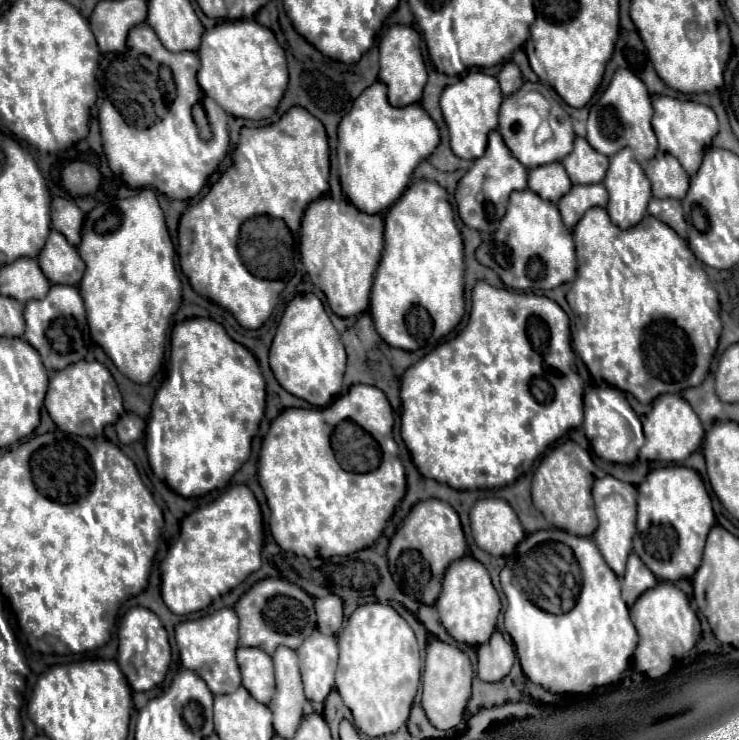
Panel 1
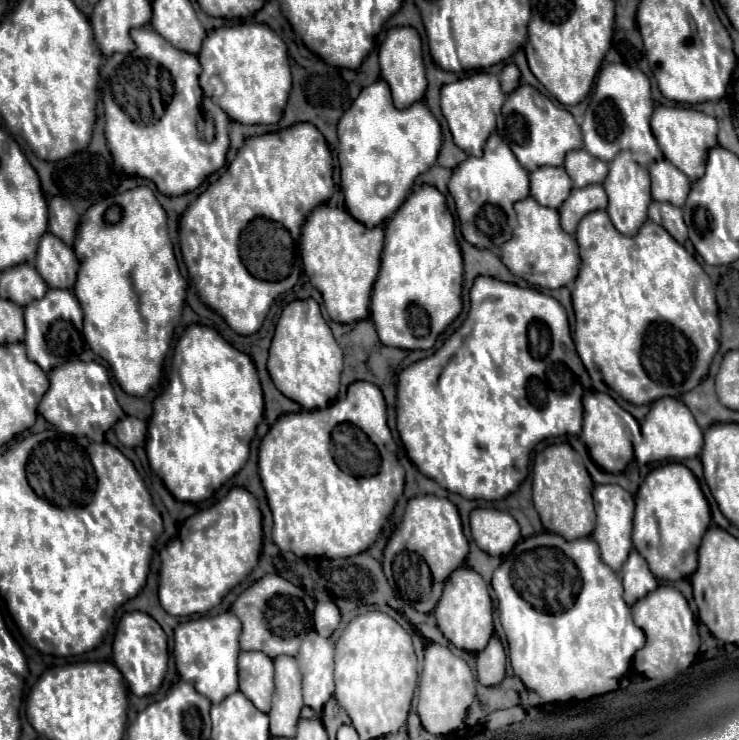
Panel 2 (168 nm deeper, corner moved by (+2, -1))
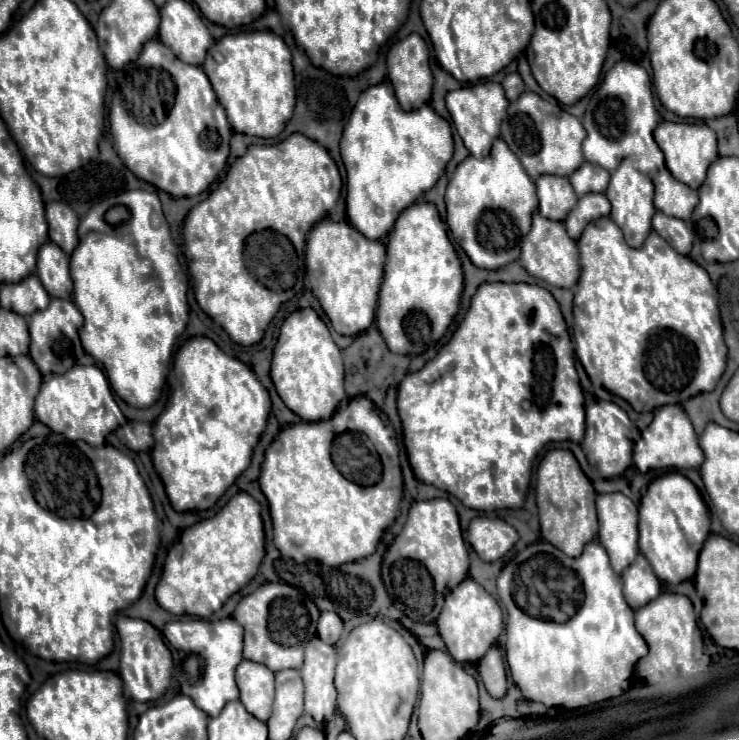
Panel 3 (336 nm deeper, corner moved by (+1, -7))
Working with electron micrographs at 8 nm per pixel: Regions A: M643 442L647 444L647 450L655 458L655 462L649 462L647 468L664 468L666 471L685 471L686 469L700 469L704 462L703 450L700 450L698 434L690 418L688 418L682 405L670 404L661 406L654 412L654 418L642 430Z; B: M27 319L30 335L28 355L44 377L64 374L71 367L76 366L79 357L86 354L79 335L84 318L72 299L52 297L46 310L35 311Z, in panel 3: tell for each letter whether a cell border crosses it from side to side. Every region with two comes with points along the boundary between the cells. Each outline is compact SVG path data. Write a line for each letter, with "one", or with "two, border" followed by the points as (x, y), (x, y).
A: one
B: one

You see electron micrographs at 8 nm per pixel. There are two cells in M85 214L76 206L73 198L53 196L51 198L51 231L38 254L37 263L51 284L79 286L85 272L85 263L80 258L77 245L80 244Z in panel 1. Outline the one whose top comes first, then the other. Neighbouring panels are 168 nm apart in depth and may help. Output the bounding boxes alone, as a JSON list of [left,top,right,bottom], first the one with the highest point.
[[51,196,85,247],[37,228,85,286]]

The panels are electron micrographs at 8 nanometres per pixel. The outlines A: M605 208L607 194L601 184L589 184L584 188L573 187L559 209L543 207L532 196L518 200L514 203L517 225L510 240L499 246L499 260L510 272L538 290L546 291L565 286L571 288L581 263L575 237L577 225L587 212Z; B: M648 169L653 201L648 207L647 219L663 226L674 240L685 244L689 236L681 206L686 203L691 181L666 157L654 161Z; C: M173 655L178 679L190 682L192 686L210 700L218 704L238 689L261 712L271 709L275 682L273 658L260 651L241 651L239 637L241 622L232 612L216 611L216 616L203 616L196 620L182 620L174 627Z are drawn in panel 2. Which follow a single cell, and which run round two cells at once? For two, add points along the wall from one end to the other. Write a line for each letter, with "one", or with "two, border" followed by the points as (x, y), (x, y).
A: two, border (557, 209), (558, 223), (567, 233), (574, 235)
B: two, border (653, 201), (668, 202), (680, 207)
C: two, border (241, 651), (236, 658), (236, 675), (239, 688)

